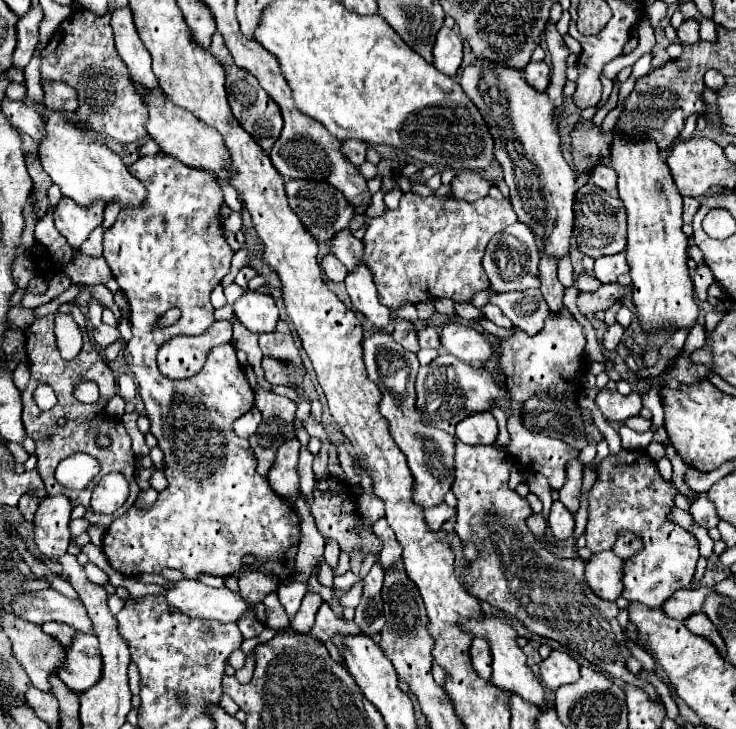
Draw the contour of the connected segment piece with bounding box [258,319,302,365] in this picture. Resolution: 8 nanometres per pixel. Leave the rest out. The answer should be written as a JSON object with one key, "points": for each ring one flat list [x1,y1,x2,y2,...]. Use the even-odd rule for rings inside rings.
{"points":[[280,319,280,321,276,323,276,331,260,335,258,343,260,343,260,349,262,349,264,355,278,357,278,359,284,359,284,361,300,363,300,365,302,365,300,353,298,353,296,345,294,345,294,337,292,337,290,327,286,325,286,321]]}

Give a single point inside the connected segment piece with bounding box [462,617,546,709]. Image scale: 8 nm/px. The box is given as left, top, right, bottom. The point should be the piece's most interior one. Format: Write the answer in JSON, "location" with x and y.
{"location":[510,672]}

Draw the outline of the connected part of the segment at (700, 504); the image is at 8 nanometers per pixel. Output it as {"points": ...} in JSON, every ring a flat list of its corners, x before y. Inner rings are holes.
{"points":[[700,493,700,497,698,497,698,501,690,507,690,513,694,515,692,519,700,519,700,525,702,527,706,527,706,529,710,529,710,527,716,527,718,525,718,515,716,515,716,511,714,511,714,505,712,503,708,503,708,497,706,497,706,493]]}

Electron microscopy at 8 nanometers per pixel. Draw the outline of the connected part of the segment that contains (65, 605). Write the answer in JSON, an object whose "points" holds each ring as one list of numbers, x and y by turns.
{"points":[[44,589,36,593,24,593,20,597,12,597,12,611,30,623,42,625,46,621,62,621,80,633,94,635,92,621,84,605,78,599,68,599,56,589]]}

